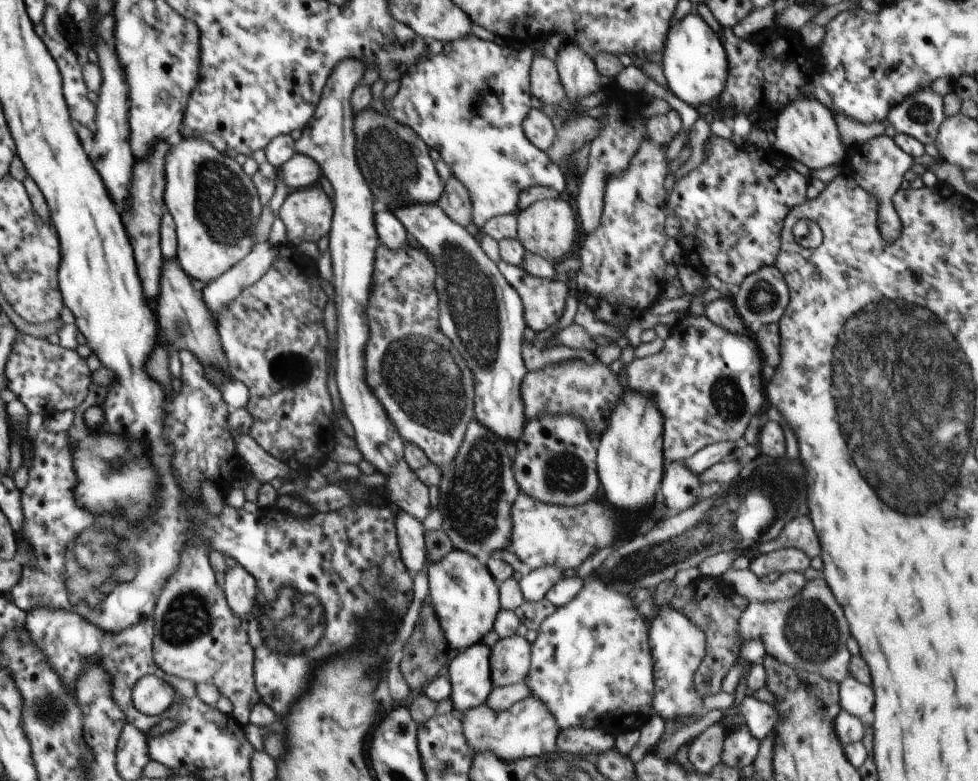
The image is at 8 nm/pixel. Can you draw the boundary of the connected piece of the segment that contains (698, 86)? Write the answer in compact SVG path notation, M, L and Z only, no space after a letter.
M697 12L688 14L686 18L672 22L664 42L662 52L662 70L668 82L668 88L680 99L697 108L699 105L711 104L714 99L720 98L726 82L728 82L728 58L720 36L698 15Z

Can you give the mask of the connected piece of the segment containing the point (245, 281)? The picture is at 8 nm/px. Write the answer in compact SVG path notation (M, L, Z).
M266 241L257 243L253 252L244 260L233 266L228 273L218 278L216 282L205 284L200 300L206 302L208 310L214 314L217 320L218 312L232 302L240 291L247 286L252 286L261 276L268 272L272 262L278 256L278 248Z

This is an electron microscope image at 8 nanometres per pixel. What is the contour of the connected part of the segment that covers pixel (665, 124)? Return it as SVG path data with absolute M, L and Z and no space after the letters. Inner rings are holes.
M674 109L670 110L667 114L652 116L646 119L646 134L650 142L654 143L654 146L670 146L674 142L678 142L678 134L682 132L682 120L680 115Z

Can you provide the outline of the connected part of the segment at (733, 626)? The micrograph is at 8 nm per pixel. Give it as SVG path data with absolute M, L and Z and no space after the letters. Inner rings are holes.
M698 575L688 585L678 586L674 584L674 580L661 582L651 590L651 597L654 600L654 608L651 608L651 617L646 619L648 628L652 626L652 619L658 616L658 610L662 606L685 614L690 622L702 628L702 632L706 634L706 650L698 670L694 673L692 684L696 694L703 699L722 692L722 682L731 675L732 668L738 661L739 647L743 643L738 632L738 622L750 602L734 591L726 579L704 575Z

